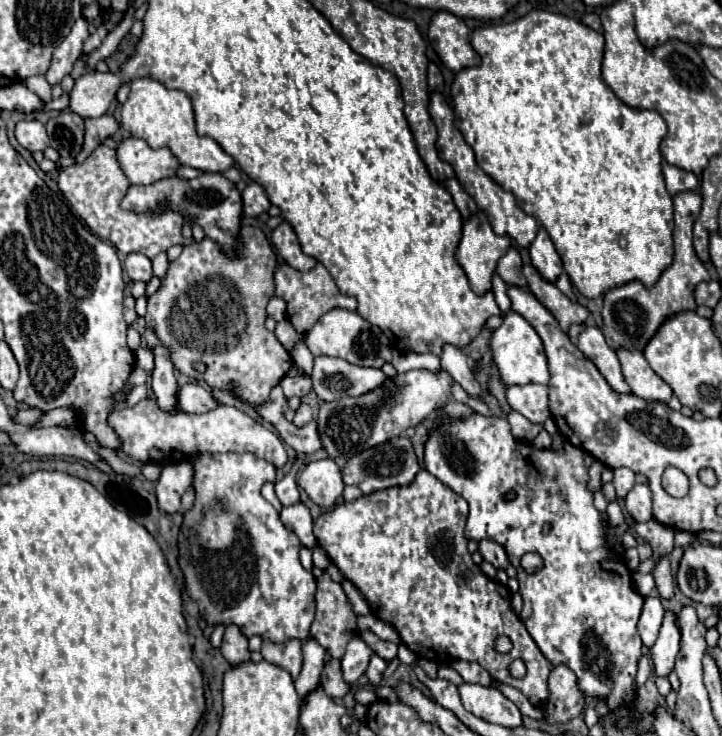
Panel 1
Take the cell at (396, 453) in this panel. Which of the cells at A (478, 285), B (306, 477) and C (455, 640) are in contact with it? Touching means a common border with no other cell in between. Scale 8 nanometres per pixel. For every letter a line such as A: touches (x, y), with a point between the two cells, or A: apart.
A: apart
B: touches (342, 478)
C: touches (394, 485)

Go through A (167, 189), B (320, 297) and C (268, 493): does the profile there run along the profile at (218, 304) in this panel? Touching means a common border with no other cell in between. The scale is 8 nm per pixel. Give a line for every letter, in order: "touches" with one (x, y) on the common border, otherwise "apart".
A: touches (219, 246)
B: touches (274, 282)
C: apart

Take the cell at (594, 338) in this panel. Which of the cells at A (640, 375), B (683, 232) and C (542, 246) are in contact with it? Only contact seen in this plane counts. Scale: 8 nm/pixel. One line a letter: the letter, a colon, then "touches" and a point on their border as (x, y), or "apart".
A: touches (622, 372)
B: touches (606, 340)
C: apart

